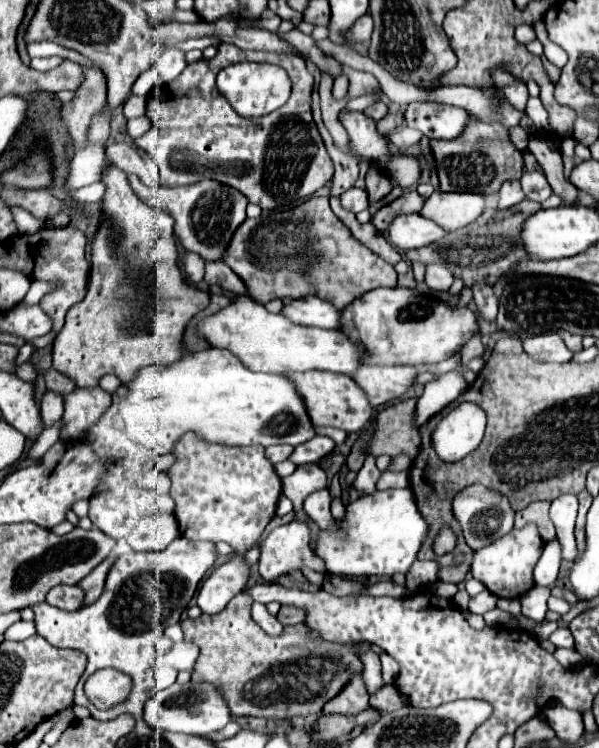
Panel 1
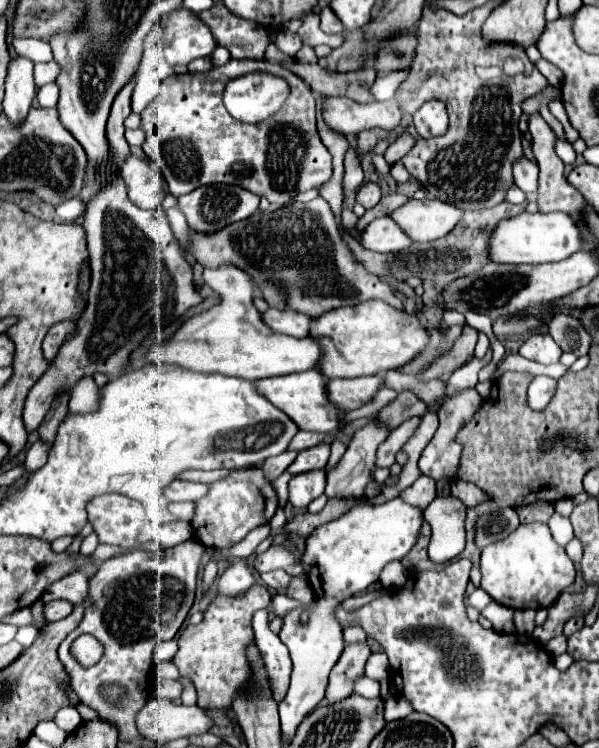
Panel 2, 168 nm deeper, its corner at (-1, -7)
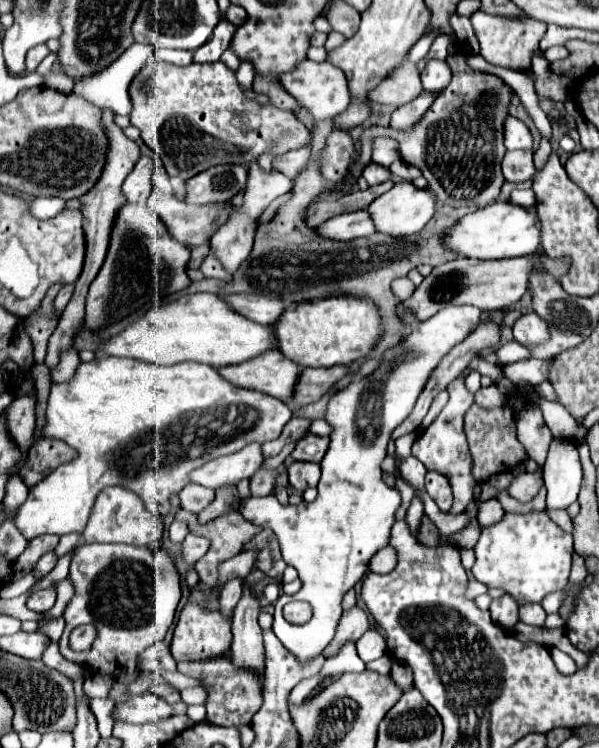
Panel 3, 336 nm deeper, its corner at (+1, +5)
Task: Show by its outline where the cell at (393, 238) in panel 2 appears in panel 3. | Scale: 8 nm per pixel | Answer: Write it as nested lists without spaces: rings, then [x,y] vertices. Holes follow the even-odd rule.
[[[357,210],[357,212],[333,216],[331,220],[325,220],[323,224],[319,224],[315,230],[321,238],[349,242],[353,238],[373,234],[375,226],[373,226],[373,220],[369,218],[367,210]]]

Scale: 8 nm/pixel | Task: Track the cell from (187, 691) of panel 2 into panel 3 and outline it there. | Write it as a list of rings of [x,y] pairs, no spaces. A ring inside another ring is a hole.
[[[187,688],[187,690],[181,690],[181,700],[185,704],[205,704],[207,692],[203,688]]]

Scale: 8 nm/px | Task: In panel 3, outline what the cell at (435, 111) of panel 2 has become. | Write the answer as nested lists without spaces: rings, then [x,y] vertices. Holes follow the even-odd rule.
[[[429,60],[421,72],[423,90],[439,94],[451,80],[451,68],[447,60]]]

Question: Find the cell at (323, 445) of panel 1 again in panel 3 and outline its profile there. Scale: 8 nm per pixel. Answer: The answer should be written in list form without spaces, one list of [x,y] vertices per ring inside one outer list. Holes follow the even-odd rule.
[[[307,434],[303,440],[297,442],[295,450],[291,452],[293,460],[303,460],[303,462],[320,463],[327,452],[329,446],[329,438],[327,436],[315,436],[315,434]]]

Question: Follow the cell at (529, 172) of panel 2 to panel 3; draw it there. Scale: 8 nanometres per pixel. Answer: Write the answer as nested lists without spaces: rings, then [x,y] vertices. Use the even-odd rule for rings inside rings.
[[[509,116],[509,120],[505,120],[505,148],[507,150],[533,148],[529,128],[515,116]]]

